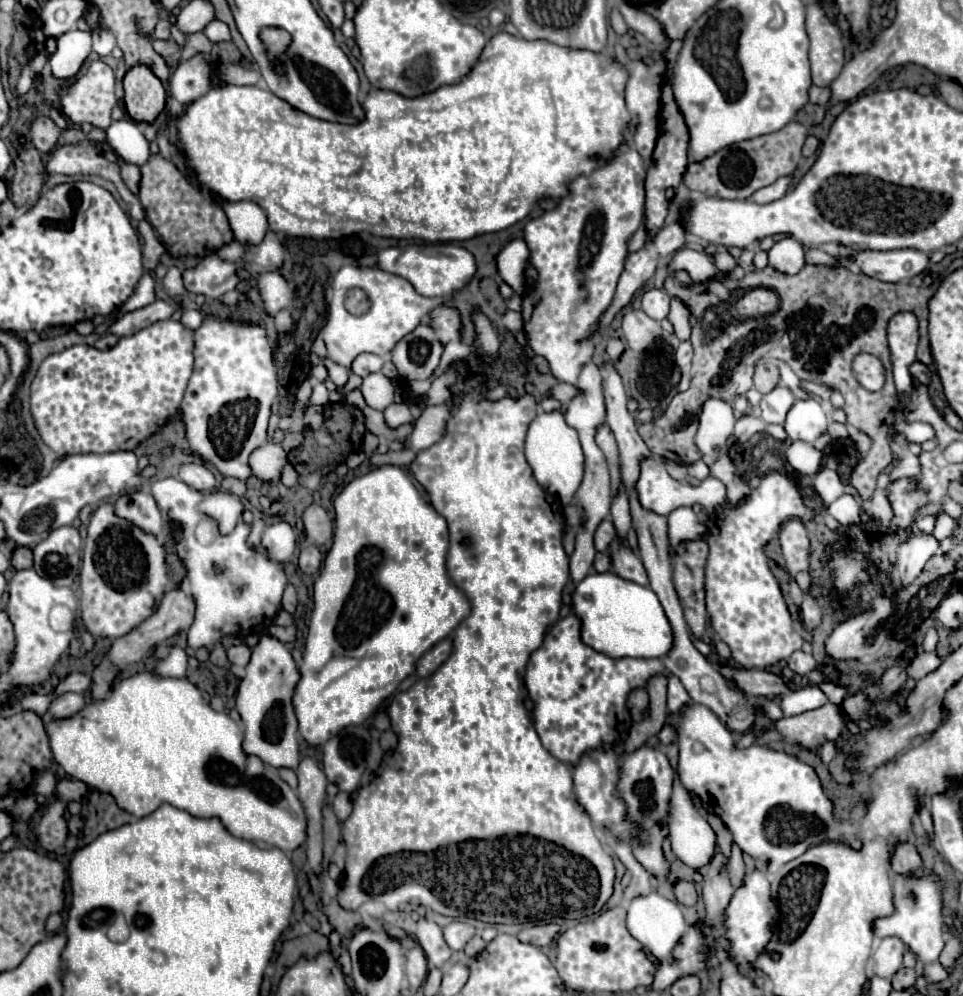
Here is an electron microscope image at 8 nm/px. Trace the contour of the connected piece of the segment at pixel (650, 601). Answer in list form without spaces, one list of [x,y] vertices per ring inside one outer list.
[[[595,572],[583,578],[573,594],[573,614],[583,620],[583,642],[609,658],[665,658],[665,654],[673,648],[673,628],[663,612],[657,594],[649,586],[641,586],[615,576],[615,572]]]

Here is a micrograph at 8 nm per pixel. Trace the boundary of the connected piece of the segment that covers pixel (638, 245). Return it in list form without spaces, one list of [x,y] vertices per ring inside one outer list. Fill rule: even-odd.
[[[641,224],[641,226],[635,230],[635,234],[629,238],[629,242],[627,242],[629,252],[637,252],[637,250],[641,250],[641,248],[647,244],[647,240],[649,240],[649,234],[647,234],[645,226]]]

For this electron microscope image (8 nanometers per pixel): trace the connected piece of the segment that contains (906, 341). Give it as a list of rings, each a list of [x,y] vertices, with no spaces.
[[[899,312],[891,318],[887,328],[893,376],[899,394],[911,394],[915,380],[909,374],[909,366],[915,362],[917,352],[917,318],[911,312]]]

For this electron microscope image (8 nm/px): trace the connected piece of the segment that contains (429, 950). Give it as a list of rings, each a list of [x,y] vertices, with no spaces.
[[[421,918],[417,922],[417,940],[433,968],[447,966],[447,962],[451,958],[451,950],[447,948],[447,942],[443,940],[443,930],[439,924],[435,924],[427,918]]]

